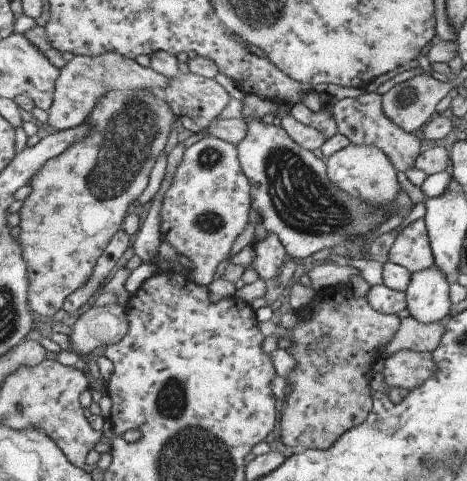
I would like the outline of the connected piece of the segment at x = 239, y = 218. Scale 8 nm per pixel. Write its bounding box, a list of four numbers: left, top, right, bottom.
[159,137,250,287]

